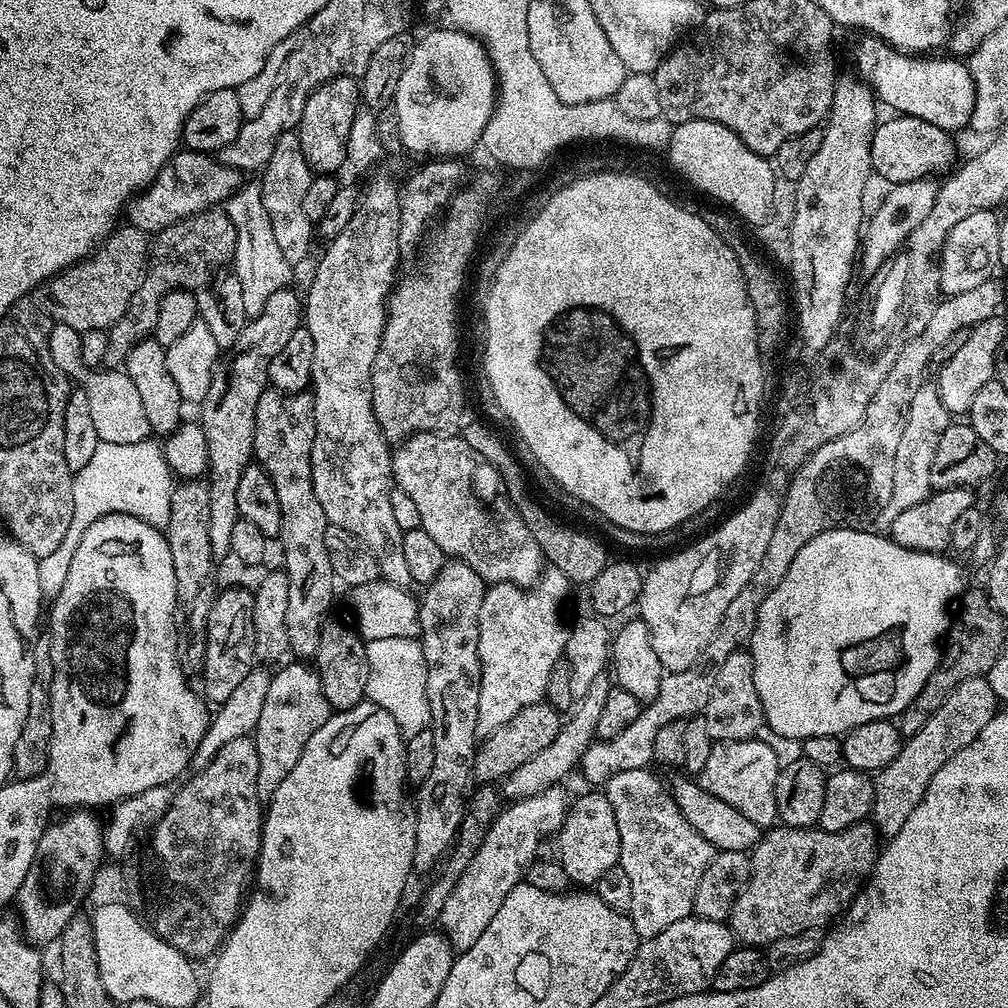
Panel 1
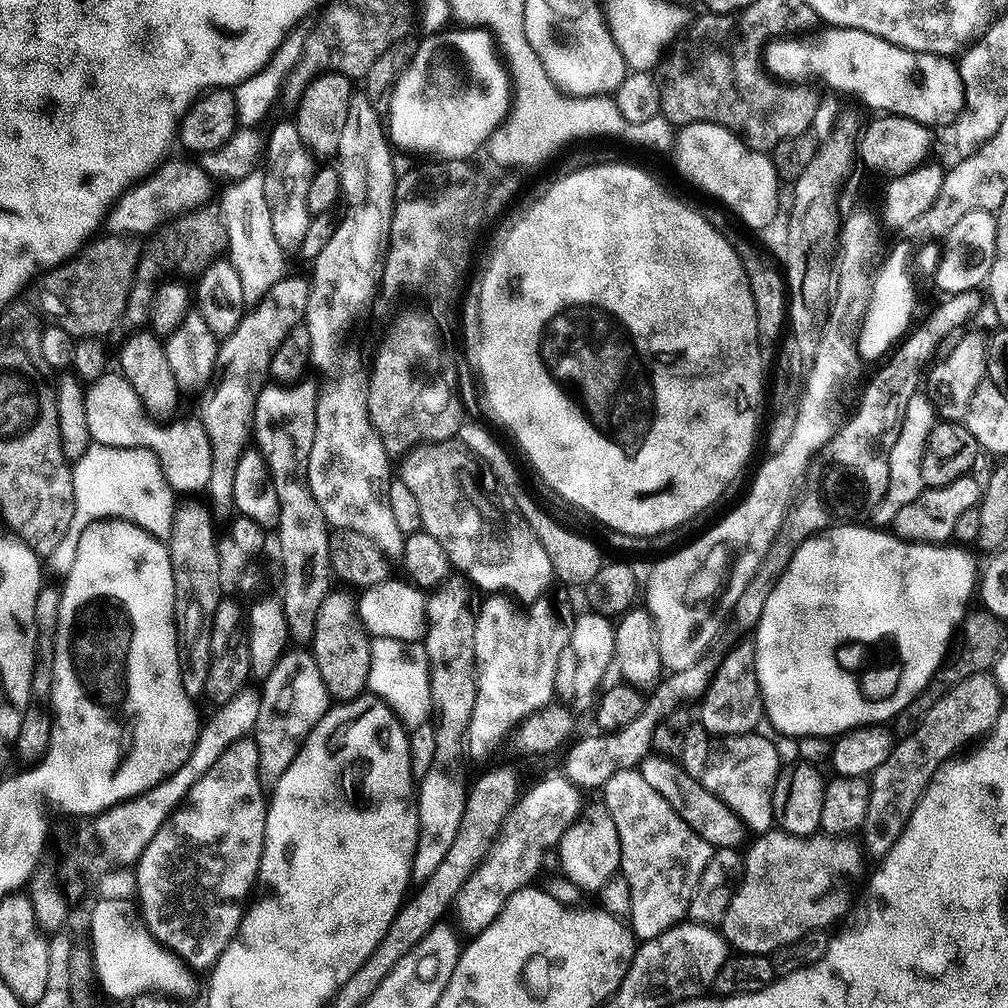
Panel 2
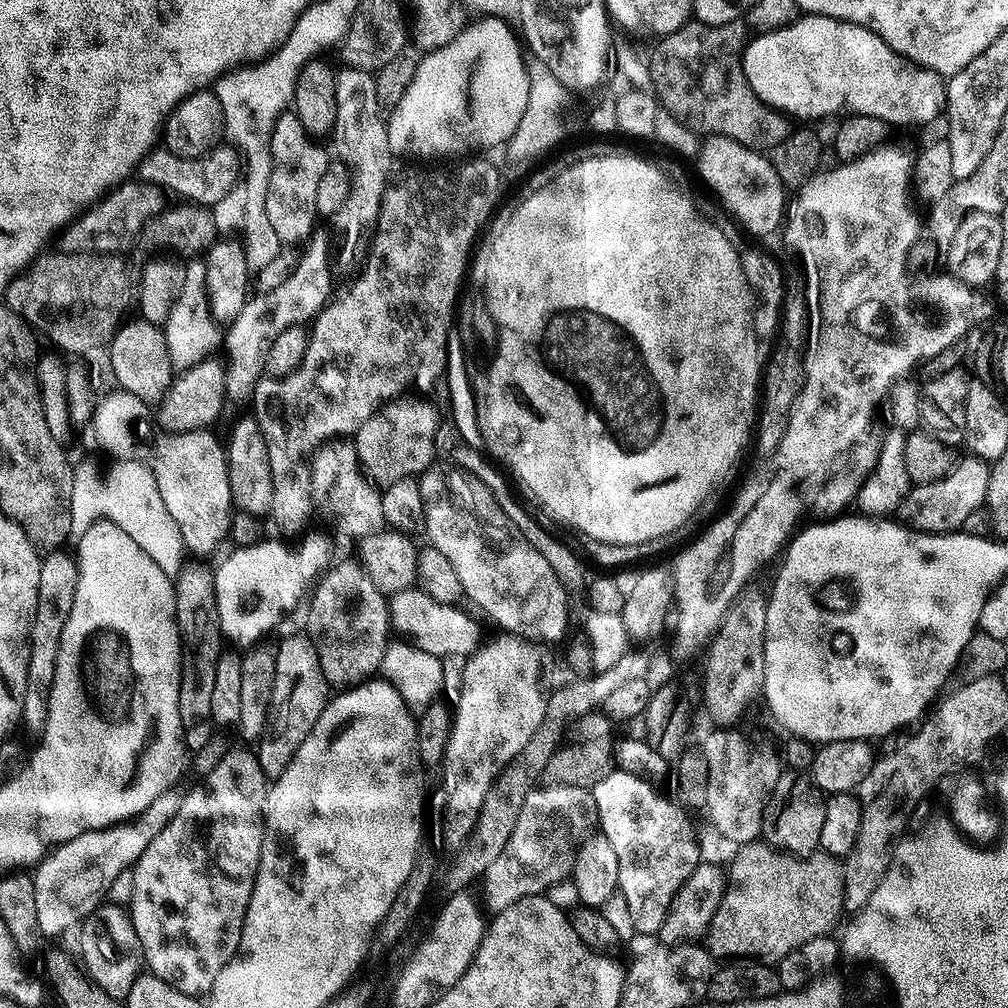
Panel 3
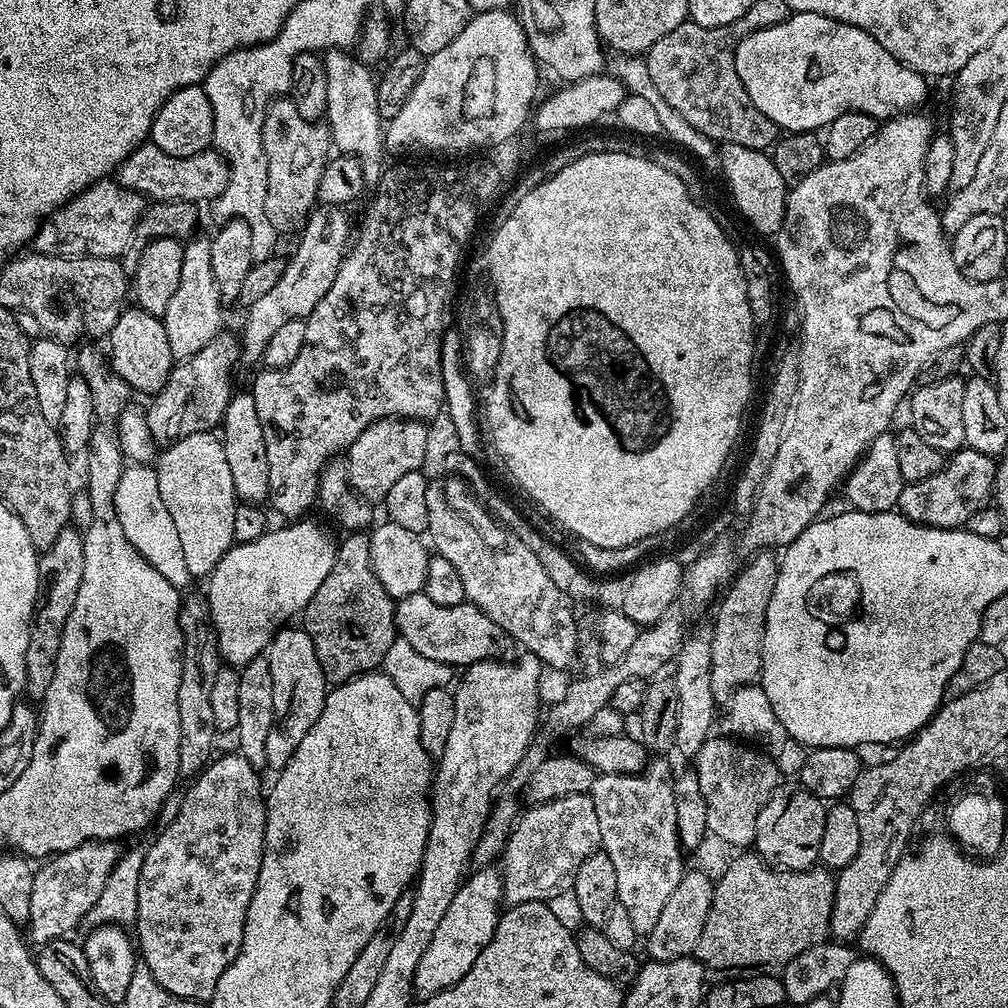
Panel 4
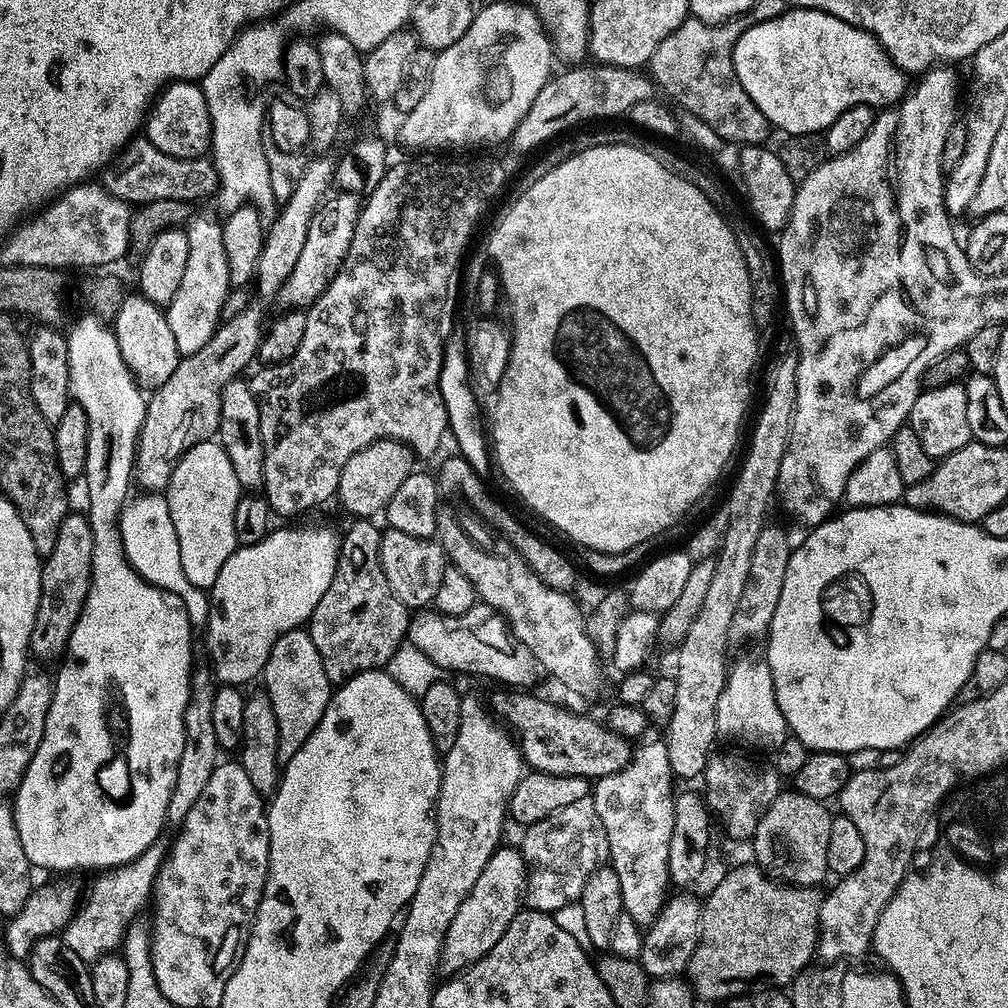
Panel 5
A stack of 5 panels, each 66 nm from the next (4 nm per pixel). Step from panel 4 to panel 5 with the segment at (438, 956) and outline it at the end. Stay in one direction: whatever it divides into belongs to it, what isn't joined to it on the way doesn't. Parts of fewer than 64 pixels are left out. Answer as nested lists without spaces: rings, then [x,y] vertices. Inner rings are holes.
[[[507,846],[497,848],[495,854],[486,862],[486,870],[478,874],[478,882],[474,882],[474,890],[466,894],[462,906],[458,906],[458,914],[450,921],[444,935],[444,944],[440,947],[438,968],[444,974],[459,974],[471,964],[478,962],[506,934],[506,926],[522,908],[522,889],[526,884],[526,865],[523,855]]]

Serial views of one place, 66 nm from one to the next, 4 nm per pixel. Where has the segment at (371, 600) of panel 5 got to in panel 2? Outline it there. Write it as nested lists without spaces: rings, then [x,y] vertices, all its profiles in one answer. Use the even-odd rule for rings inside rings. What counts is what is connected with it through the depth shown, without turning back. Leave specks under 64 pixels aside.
[[[333,590],[325,597],[322,606],[318,606],[310,645],[314,662],[318,662],[318,670],[322,674],[322,682],[326,682],[328,695],[336,702],[365,695],[370,674],[372,640],[360,620],[357,597],[348,592]]]

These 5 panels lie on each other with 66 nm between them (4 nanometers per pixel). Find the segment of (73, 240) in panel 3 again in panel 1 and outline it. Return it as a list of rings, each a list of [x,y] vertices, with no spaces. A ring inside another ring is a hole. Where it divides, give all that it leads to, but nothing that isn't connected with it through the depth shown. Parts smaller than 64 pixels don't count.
[[[177,151],[156,179],[127,205],[126,220],[131,227],[155,234],[198,213],[223,205],[241,187],[242,176],[219,159],[202,152]]]

